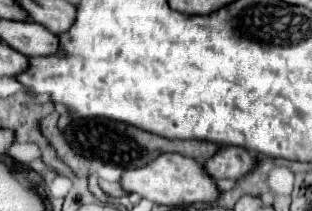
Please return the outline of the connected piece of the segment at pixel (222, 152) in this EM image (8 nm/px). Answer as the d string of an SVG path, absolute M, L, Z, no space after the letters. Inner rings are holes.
M220 146L218 152L202 164L202 168L210 172L210 176L216 180L218 178L238 180L244 174L248 174L254 166L256 166L254 156L240 146Z

